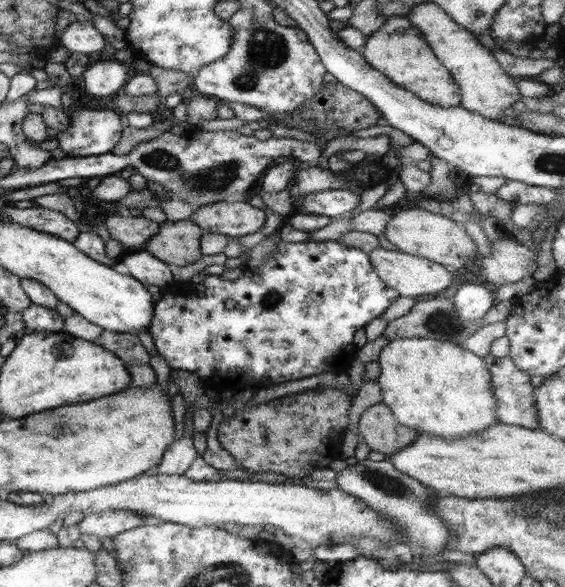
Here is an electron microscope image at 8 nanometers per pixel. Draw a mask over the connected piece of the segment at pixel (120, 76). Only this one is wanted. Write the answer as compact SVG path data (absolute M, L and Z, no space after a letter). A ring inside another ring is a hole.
M109 58L93 62L81 75L85 91L104 98L122 90L128 80L128 68L123 62Z

